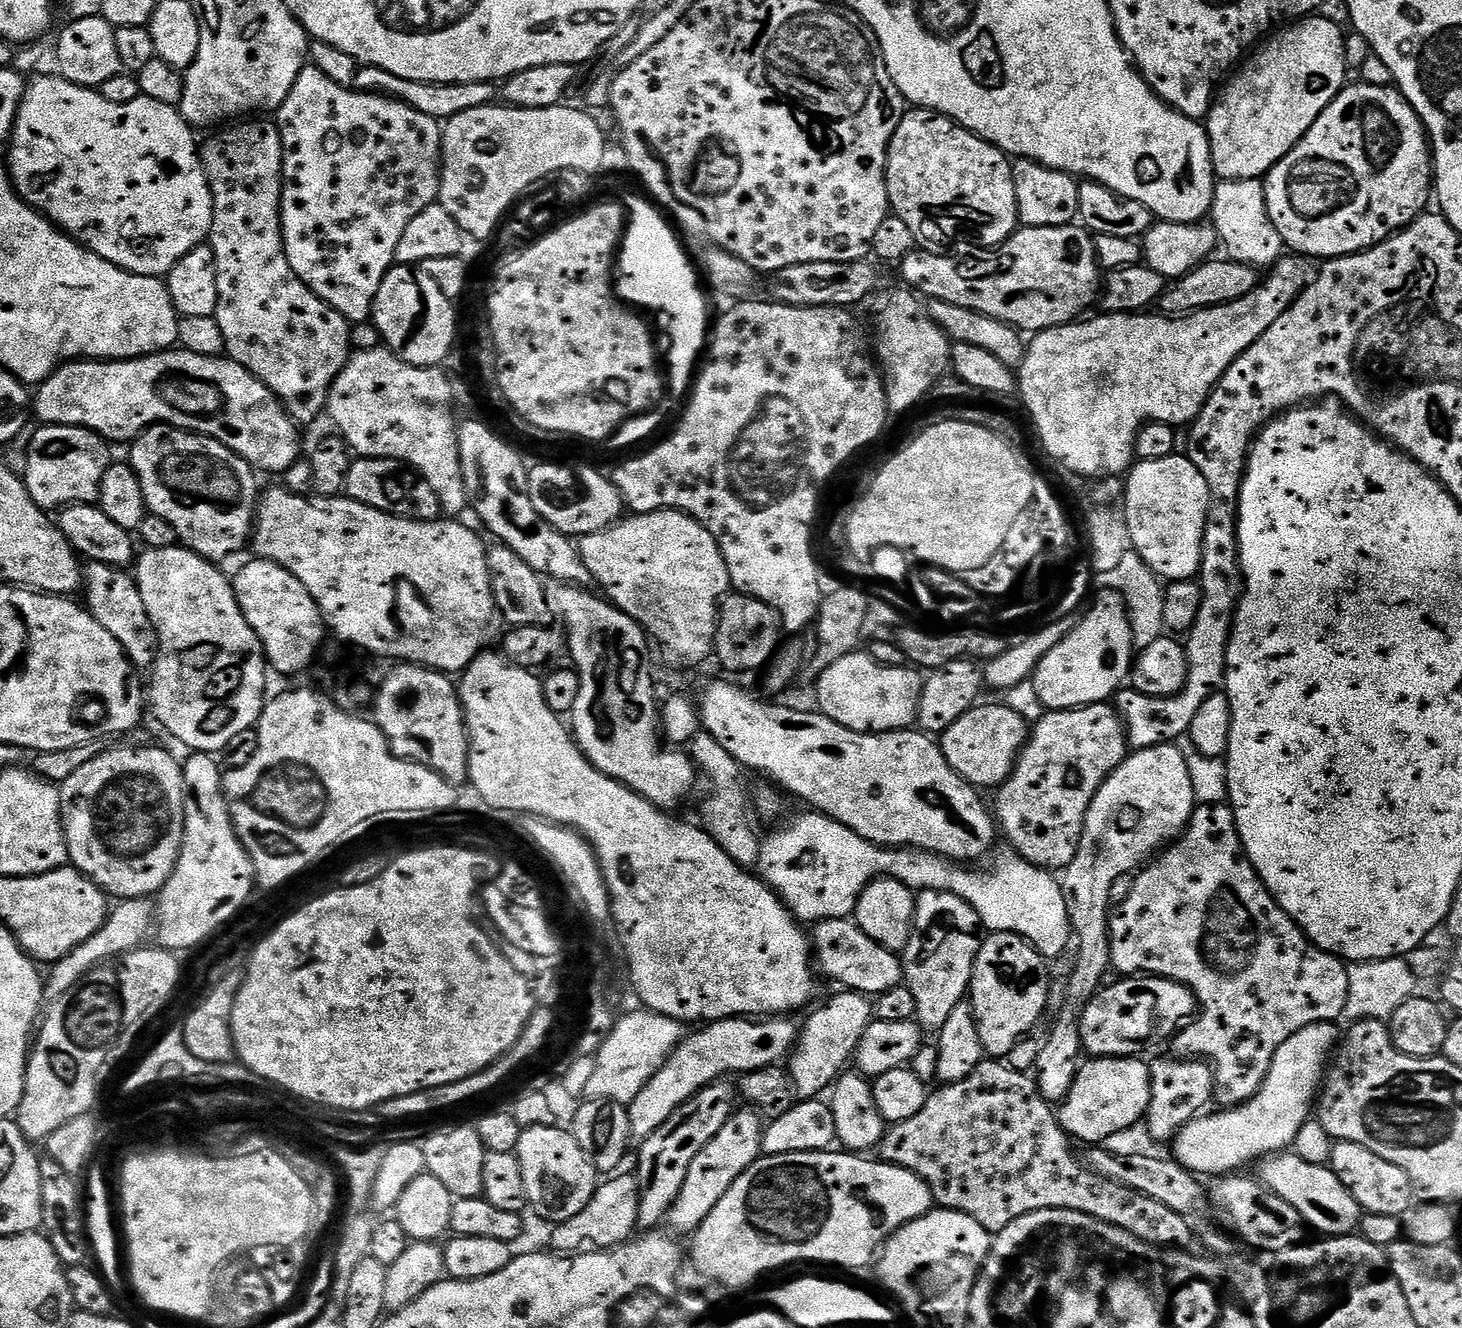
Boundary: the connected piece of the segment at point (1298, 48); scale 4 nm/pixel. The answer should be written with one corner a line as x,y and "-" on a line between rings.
1309,14
1277,31
1276,37
1265,39
1251,53
1253,56
1249,55
1243,61
1244,69
1242,64
1223,85
1206,117
1212,171
1220,180
1258,180
1267,176
1268,171
1301,140
1306,130
1314,126
1322,110
1326,110
1326,106
1330,106
1330,102
1334,102
1337,94
1346,87
1349,79
1348,48
1344,45
1344,32
1334,21
1320,15
1324,14

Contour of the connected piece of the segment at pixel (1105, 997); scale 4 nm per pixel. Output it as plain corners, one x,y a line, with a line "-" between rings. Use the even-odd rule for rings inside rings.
1137,974
1117,979
1115,984
1101,987
1084,1008
1080,1019
1080,1042
1083,1051
1092,1058
1123,1054
1128,1058
1141,1055
1144,1044
1157,1036
1167,1041
1182,1028
1187,1028
1198,1015
1196,995
1165,976

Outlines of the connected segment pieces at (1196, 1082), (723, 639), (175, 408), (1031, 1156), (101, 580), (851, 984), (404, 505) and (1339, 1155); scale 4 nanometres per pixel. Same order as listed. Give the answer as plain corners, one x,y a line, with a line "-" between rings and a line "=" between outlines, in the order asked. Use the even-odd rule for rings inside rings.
1168,1060
1151,1061
1152,1097
1148,1107
1146,1125
1148,1132
1156,1140
1171,1141
1176,1133
1205,1111
1204,1108
1214,1100
1212,1069
1203,1060
=
729,594
718,608
714,656
728,672
740,672
755,664
763,665
777,651
776,639
779,636
782,636
782,625
769,604
763,604
753,596
=
169,350
167,352
157,352
155,356
139,356
137,360
82,360
79,362
69,362
56,369
43,384
39,385
34,392
34,416
40,419
41,425
65,424
71,428
89,428
97,436
105,441
125,440
131,442
144,431
145,428
151,428
154,424
170,424
173,428
183,428
186,432
197,432
200,436
209,436
222,446
234,450
244,461
253,468
264,472
276,472
283,474
296,460
301,459
300,452
300,432
295,420
288,415
288,411
281,404
280,399
269,390
261,380
256,380
252,374
238,362
220,356
203,356
183,350
=
985,1058
980,1061
980,1064
974,1070
974,1074
970,1074
970,1078
962,1078
962,1082
945,1084
937,1087
937,1089
937,1092
935,1089
929,1095
926,1106
922,1106
922,1110
918,1110
918,1114
914,1114
914,1118
906,1118
906,1122
898,1122
885,1131
878,1149
878,1156
883,1163
897,1164
900,1168
918,1174
918,1178
922,1178
930,1186
932,1199
940,1208
948,1208
951,1212
966,1213
970,1218
974,1218
974,1222
978,1222
978,1226
982,1226
990,1234
1006,1230
1006,1226
1010,1226
1010,1222
1014,1222
1031,1212
1038,1210
1074,1210
1095,1220
1106,1222
1118,1230
1126,1230
1126,1234
1132,1234
1134,1238
1138,1238
1144,1244
1155,1246
1157,1249
1173,1248
1181,1250
1180,1248
1186,1247
1188,1243
1193,1243
1194,1228
1188,1225
1191,1224
1189,1217
1178,1214
1175,1210
1170,1210
1170,1206
1162,1206
1162,1202
1154,1202
1154,1198
1146,1198
1146,1194
1138,1194
1138,1190
1130,1190
1118,1182
1110,1182
1106,1178
1102,1178
1096,1172
1091,1171
1081,1157
1080,1160
1076,1157
1076,1152
1072,1149
1074,1147
1073,1141
1065,1132
1064,1127
1060,1125
1053,1105
1045,1100
1043,1094
1037,1090
1036,1081
1029,1073
1009,1068
1007,1063
1001,1062
999,1059
=
89,563
82,572
83,596
87,611
99,624
106,626
114,638
118,638
133,669
151,669
156,662
156,653
160,651
160,639
154,622
150,622
150,614
146,614
146,602
142,602
135,575
109,564
=
851,919
822,920
811,929
810,943
814,964
821,977
829,976
841,989
862,992
869,998
894,990
904,979
904,965
895,952
874,942
=
353,459
350,474
346,478
346,492
351,499
374,510
389,512
392,516
407,520
438,520
442,516
440,499
438,494
434,494
434,486
430,486
424,476
401,460
=
1333,1143
1330,1167
1342,1182
1342,1186
1350,1190
1350,1194
1359,1202
1364,1212
1403,1217
1404,1211
1411,1208
1414,1203
1412,1183
1406,1170
1398,1170
1394,1162
1386,1162
1386,1158
1378,1158
1378,1154
1366,1150
1366,1146

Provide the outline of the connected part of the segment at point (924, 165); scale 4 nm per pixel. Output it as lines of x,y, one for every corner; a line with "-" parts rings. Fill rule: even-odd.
913,107
911,110
905,111
902,122
898,122
898,130
894,130
894,138
888,147
888,169
884,175
884,180
888,184
888,202
891,211
898,218
902,218
902,222
906,222
906,226
910,226
910,231
914,233
917,245
929,253
936,254
943,249
940,247
944,244
944,236
949,236
952,240
973,240
976,246
984,250
997,248
999,244
1011,238
1020,224
1018,198
1014,194
1012,165
1013,161
1001,148
995,148
990,142
978,138
974,133
964,129
961,124
956,124
947,116
941,116
939,112
929,112
927,108

